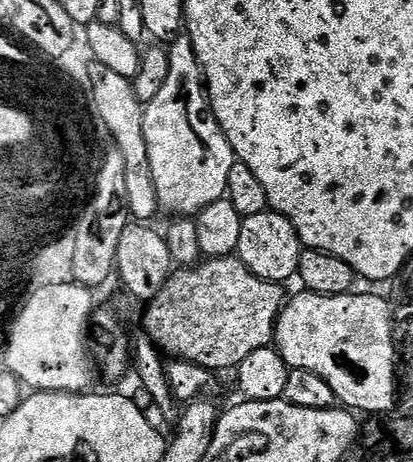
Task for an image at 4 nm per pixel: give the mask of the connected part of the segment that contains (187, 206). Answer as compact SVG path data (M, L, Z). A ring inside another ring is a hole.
M182 36L168 43L167 49L167 80L155 100L143 106L143 140L158 207L169 216L196 216L226 197L227 176L231 176L235 155L209 105L205 76L191 40Z

